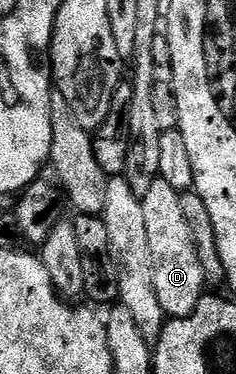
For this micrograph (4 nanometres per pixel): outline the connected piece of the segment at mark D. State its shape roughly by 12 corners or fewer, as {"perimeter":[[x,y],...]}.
{"perimeter":[[156,177],[142,199],[154,292],[184,318],[206,287],[181,191]]}

